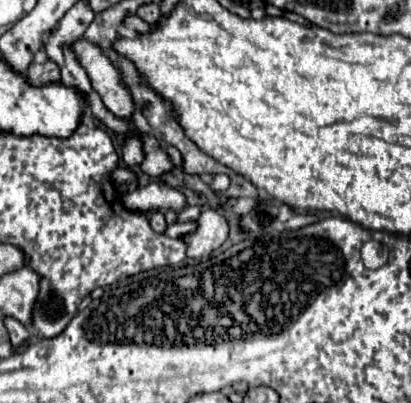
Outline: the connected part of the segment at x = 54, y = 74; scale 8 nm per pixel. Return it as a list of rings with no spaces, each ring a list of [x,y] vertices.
[[[47,60],[45,64],[31,64],[29,70],[27,70],[27,82],[31,86],[45,86],[45,84],[51,84],[51,82],[59,82],[59,68],[53,60]]]

